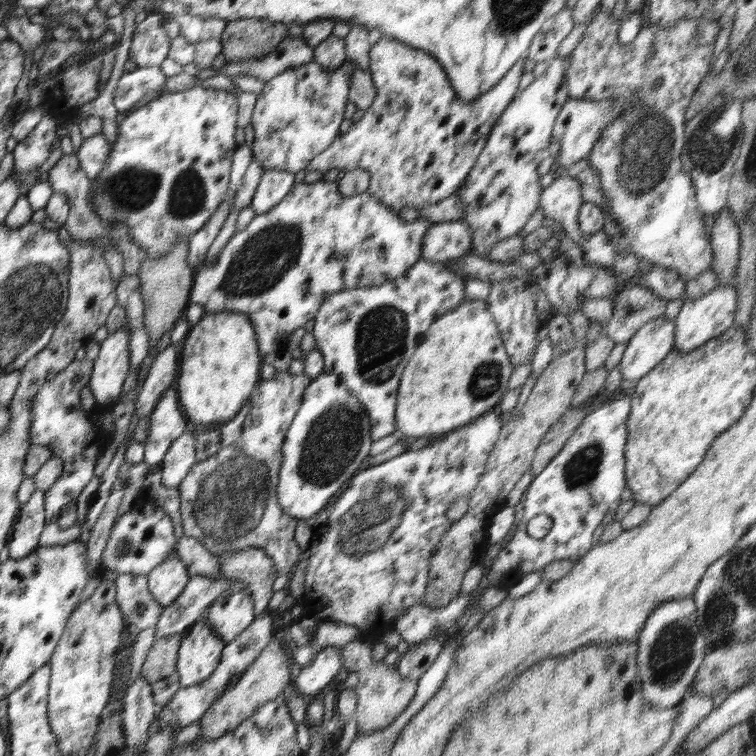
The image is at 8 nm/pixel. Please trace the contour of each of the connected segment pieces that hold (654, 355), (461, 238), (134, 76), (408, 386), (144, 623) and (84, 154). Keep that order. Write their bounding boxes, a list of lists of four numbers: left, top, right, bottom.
[[619,316,675,380],[421,220,471,263],[113,67,166,112],[395,300,513,436],[115,574,163,633],[75,133,111,181]]

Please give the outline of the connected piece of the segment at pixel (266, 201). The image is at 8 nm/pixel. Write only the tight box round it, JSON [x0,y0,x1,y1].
[250,169,295,214]

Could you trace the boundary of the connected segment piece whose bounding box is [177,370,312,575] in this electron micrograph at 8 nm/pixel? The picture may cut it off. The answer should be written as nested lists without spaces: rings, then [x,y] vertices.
[[[287,370],[282,373],[276,371],[273,378],[259,383],[257,390],[251,394],[251,407],[240,436],[231,445],[221,448],[214,458],[207,458],[192,467],[177,486],[184,536],[194,538],[216,556],[230,550],[264,549],[266,556],[275,562],[278,574],[287,575],[294,570],[301,553],[295,540],[298,520],[282,512],[277,499],[277,484],[283,459],[282,443],[311,381],[307,374],[292,375]]]

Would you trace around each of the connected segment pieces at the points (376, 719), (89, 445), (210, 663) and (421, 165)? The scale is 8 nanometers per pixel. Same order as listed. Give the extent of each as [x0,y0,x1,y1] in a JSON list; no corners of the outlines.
[[338,637,417,734],[31,358,121,522],[177,608,225,688],[306,37,528,212]]

